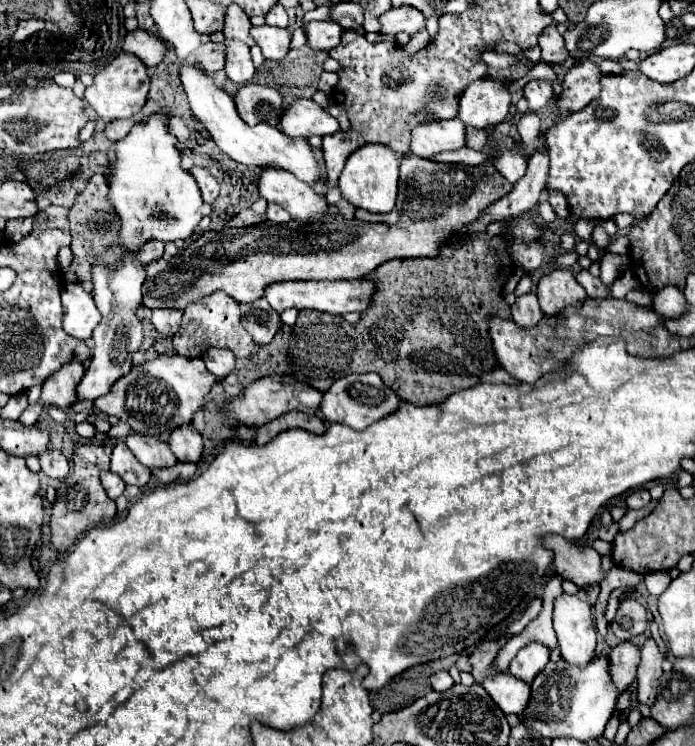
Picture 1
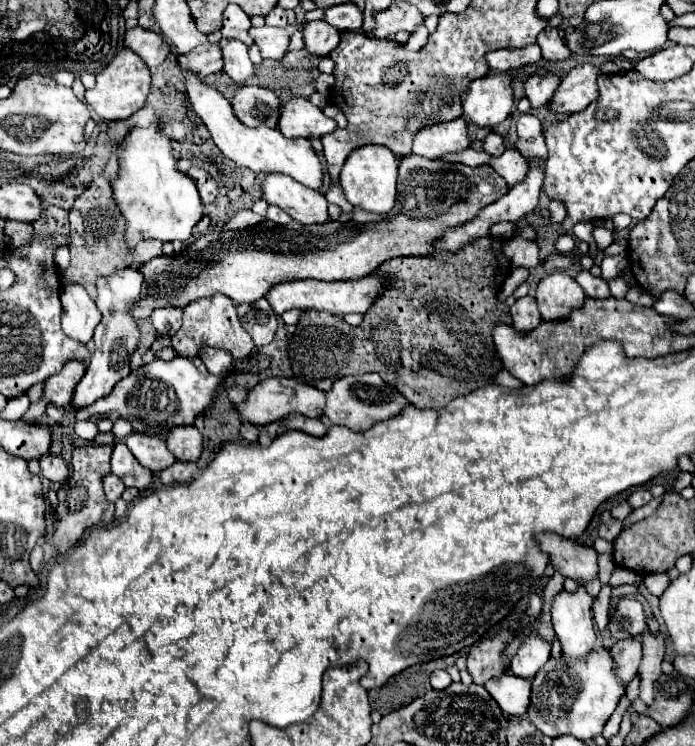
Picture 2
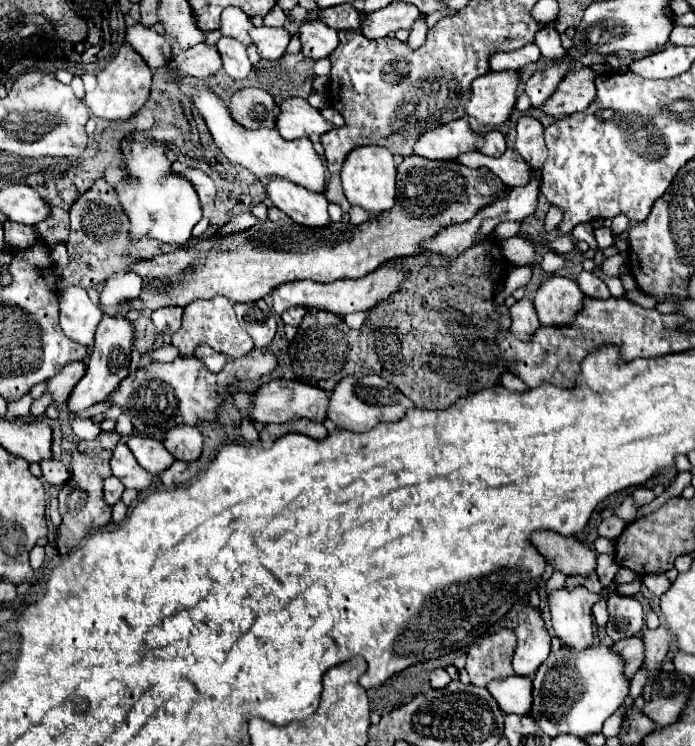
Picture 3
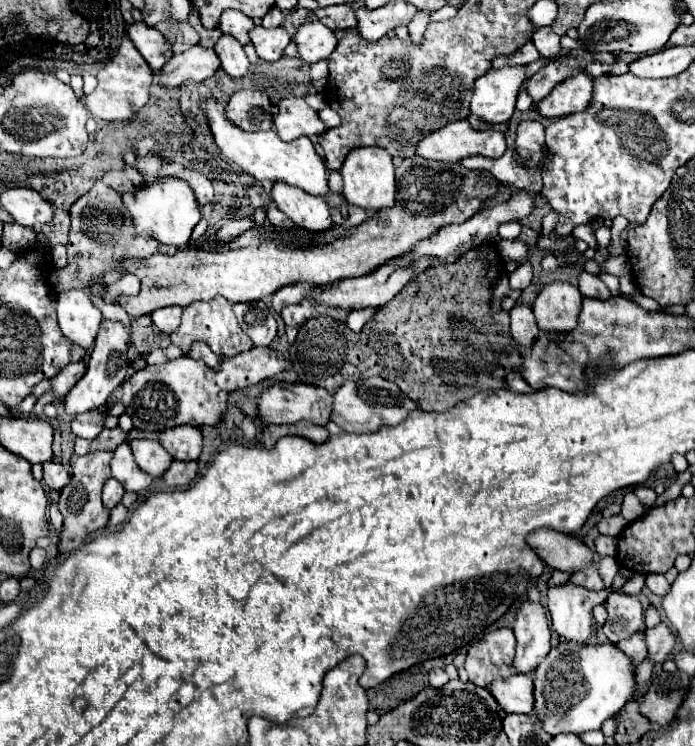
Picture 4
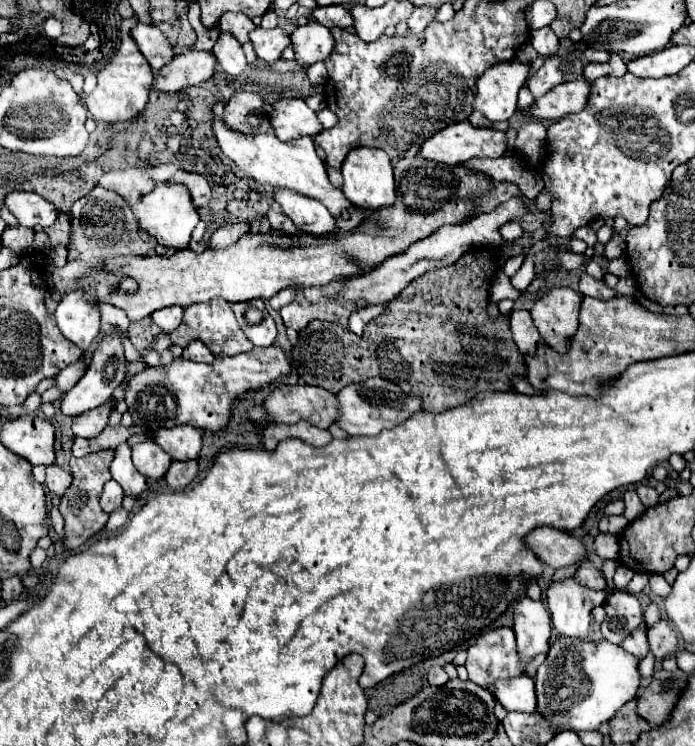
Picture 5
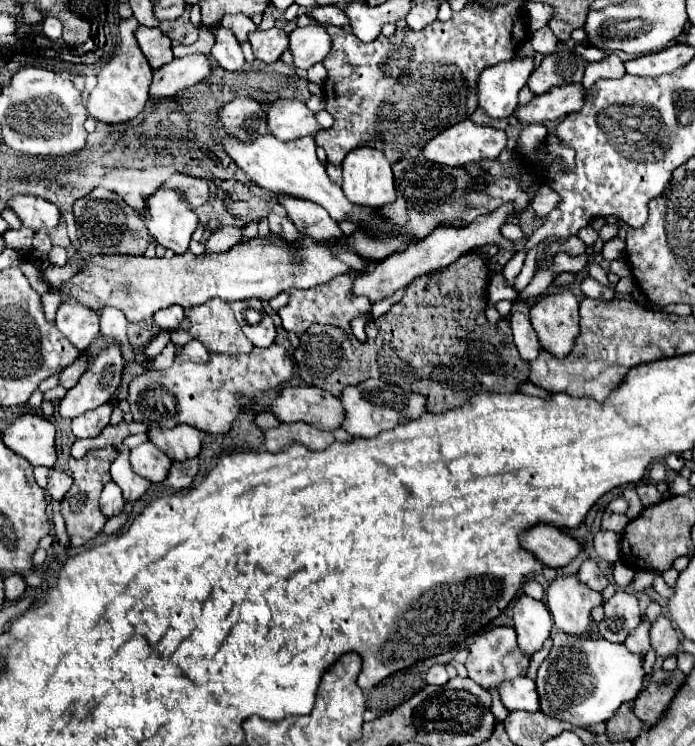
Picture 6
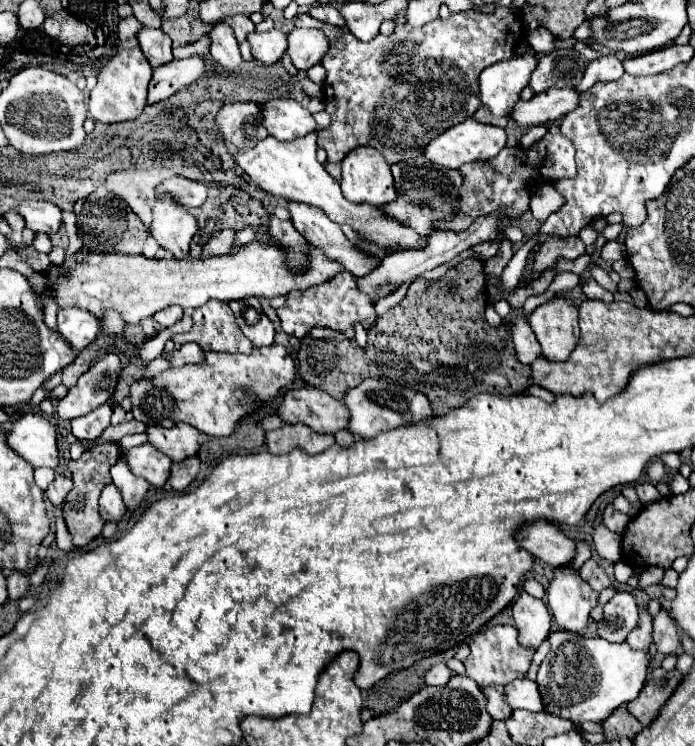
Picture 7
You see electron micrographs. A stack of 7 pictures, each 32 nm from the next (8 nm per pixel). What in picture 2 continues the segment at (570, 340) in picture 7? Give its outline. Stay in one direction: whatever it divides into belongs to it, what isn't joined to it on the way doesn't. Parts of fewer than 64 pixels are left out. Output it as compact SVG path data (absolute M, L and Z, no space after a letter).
M562 270L546 276L536 290L536 304L544 322L566 320L574 308L582 306L584 298L586 294L578 282Z

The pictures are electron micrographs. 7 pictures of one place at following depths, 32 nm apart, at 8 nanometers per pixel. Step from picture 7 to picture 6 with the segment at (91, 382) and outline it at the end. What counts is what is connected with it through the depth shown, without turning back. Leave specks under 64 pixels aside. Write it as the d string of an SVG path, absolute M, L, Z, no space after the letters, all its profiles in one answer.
M106 344L92 360L88 372L84 372L74 388L58 404L62 418L76 418L88 410L106 404L120 386L124 370L124 358L118 344Z

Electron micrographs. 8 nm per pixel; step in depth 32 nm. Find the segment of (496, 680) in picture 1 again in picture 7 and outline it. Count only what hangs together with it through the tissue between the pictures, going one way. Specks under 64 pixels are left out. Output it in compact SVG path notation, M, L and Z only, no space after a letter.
M520 678L520 680L510 682L506 686L506 700L514 710L516 708L524 708L530 712L542 712L544 710L538 684L528 680L528 678Z

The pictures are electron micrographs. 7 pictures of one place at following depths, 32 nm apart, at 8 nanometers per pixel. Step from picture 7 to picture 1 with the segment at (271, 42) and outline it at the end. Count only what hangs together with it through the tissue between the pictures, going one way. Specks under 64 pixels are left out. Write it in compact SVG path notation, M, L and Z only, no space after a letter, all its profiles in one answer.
M260 26L260 28L252 28L250 36L256 40L256 44L262 50L262 56L268 60L280 60L288 54L288 46L290 46L290 32L284 28L276 28L276 26Z

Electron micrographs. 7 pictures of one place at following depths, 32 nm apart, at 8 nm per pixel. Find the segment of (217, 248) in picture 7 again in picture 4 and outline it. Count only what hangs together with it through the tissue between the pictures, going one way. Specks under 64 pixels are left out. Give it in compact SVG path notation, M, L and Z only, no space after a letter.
M234 218L234 220L228 220L228 222L214 234L214 240L220 242L220 244L222 244L222 240L224 240L224 242L230 242L230 240L234 240L238 234L250 230L252 226L254 226L254 222L252 222L250 218Z

